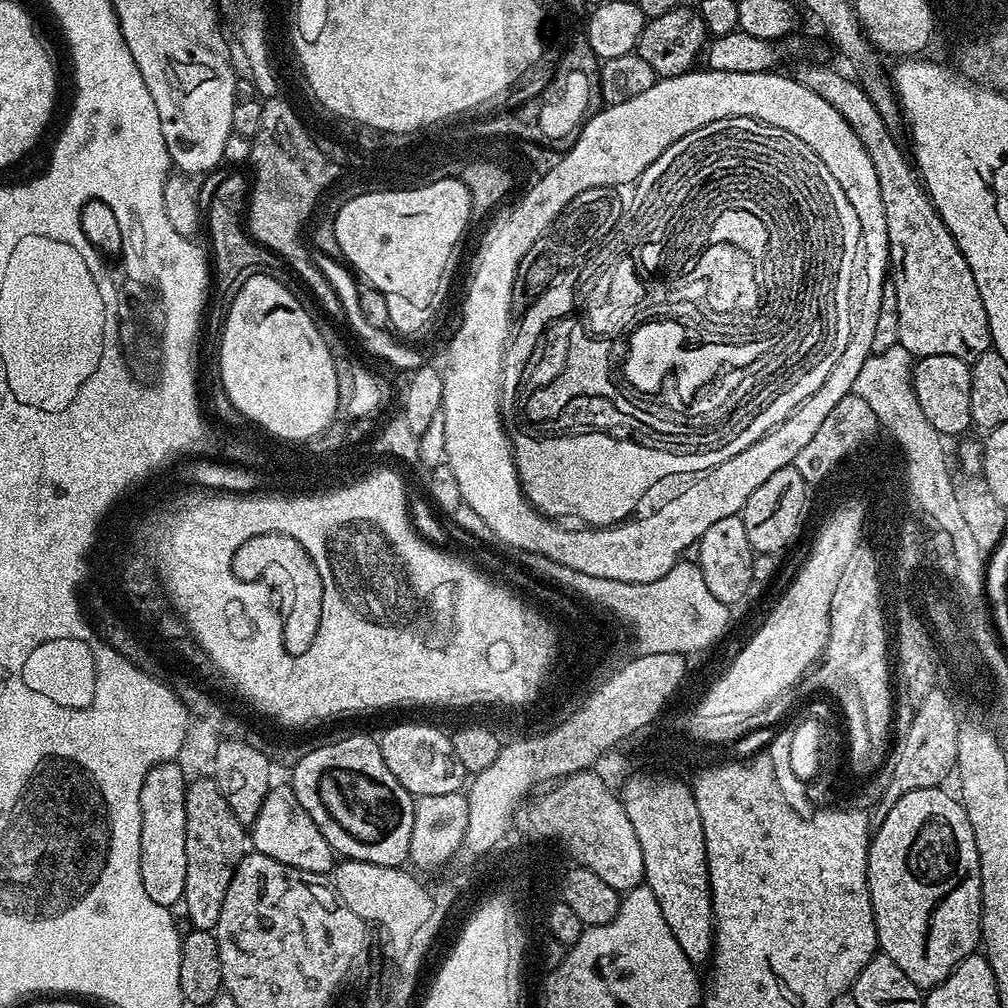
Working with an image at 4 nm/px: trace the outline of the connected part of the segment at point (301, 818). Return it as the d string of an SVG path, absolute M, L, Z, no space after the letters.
M269 787L262 808L258 810L258 818L250 825L251 847L266 854L266 858L286 862L286 866L294 866L298 870L319 876L331 873L334 868L334 853L330 842L326 842L326 838L322 838L322 830L314 826L314 818L310 818L306 810L302 810L292 787L276 787Z

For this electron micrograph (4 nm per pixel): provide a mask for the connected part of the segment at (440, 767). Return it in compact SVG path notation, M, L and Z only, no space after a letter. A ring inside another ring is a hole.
M396 724L378 736L378 743L390 774L402 782L412 797L454 794L465 787L466 773L462 762L458 762L458 754L454 754L452 737L447 731L444 733L432 724Z

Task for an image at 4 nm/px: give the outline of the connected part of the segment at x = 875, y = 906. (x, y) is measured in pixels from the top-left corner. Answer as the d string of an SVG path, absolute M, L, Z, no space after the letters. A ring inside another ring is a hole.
M943 787L923 788L922 790L910 790L910 794L902 794L902 798L898 798L898 802L894 802L894 806L890 810L890 814L886 814L886 818L871 833L870 843L868 845L868 889L870 890L870 902L872 903L872 913L874 914L874 926L876 927L876 943L879 951L883 955L890 958L890 962L894 962L894 966L898 966L898 970L902 970L902 974L906 974L906 978L910 978L910 982L914 982L914 986L918 986L922 990L927 990L938 986L946 978L950 978L950 974L967 956L973 955L977 951L978 945L981 943L980 934L980 899L982 898L982 878L980 877L980 867L978 866L978 846L974 846L974 830L970 830L970 818L966 818L966 810L960 805L959 799L955 795L952 796L948 792L944 792Z

